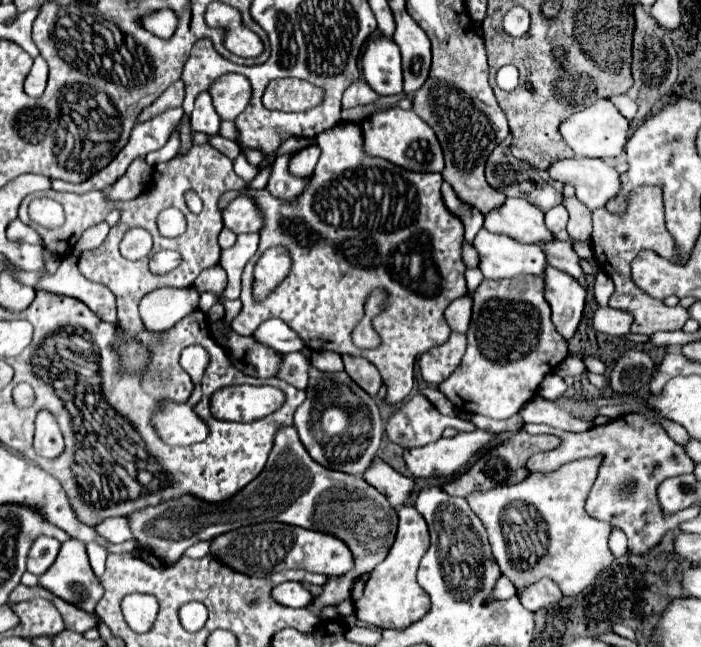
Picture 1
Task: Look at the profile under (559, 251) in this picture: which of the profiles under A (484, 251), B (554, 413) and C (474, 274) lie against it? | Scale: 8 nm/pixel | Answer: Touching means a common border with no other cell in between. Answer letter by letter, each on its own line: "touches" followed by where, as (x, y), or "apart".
A: touches (544, 254)
B: apart
C: apart

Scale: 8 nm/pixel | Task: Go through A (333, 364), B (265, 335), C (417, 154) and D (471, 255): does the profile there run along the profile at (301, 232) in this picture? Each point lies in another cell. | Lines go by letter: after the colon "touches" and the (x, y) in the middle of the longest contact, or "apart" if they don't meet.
A: touches (327, 350)
B: touches (287, 325)
C: touches (392, 163)
D: touches (462, 255)

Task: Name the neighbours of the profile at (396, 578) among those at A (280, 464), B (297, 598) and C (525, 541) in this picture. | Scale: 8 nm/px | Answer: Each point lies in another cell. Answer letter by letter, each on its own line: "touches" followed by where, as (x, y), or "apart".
A: touches (385, 556)
B: apart
C: apart

